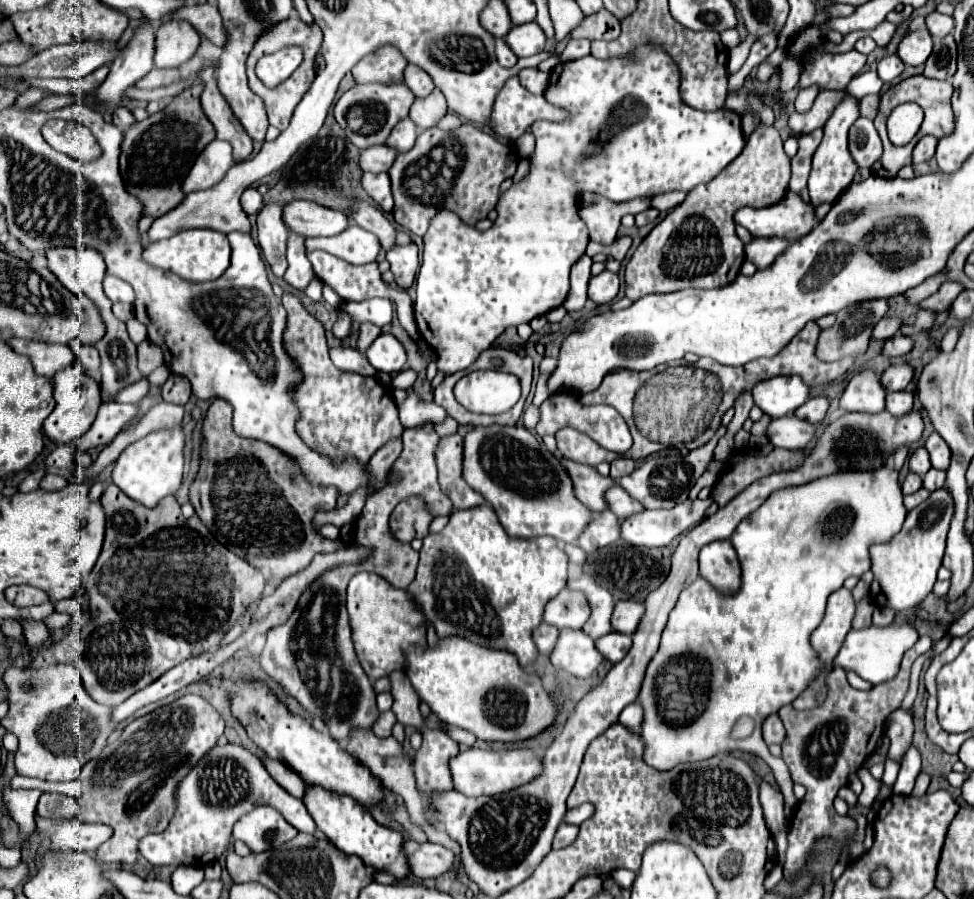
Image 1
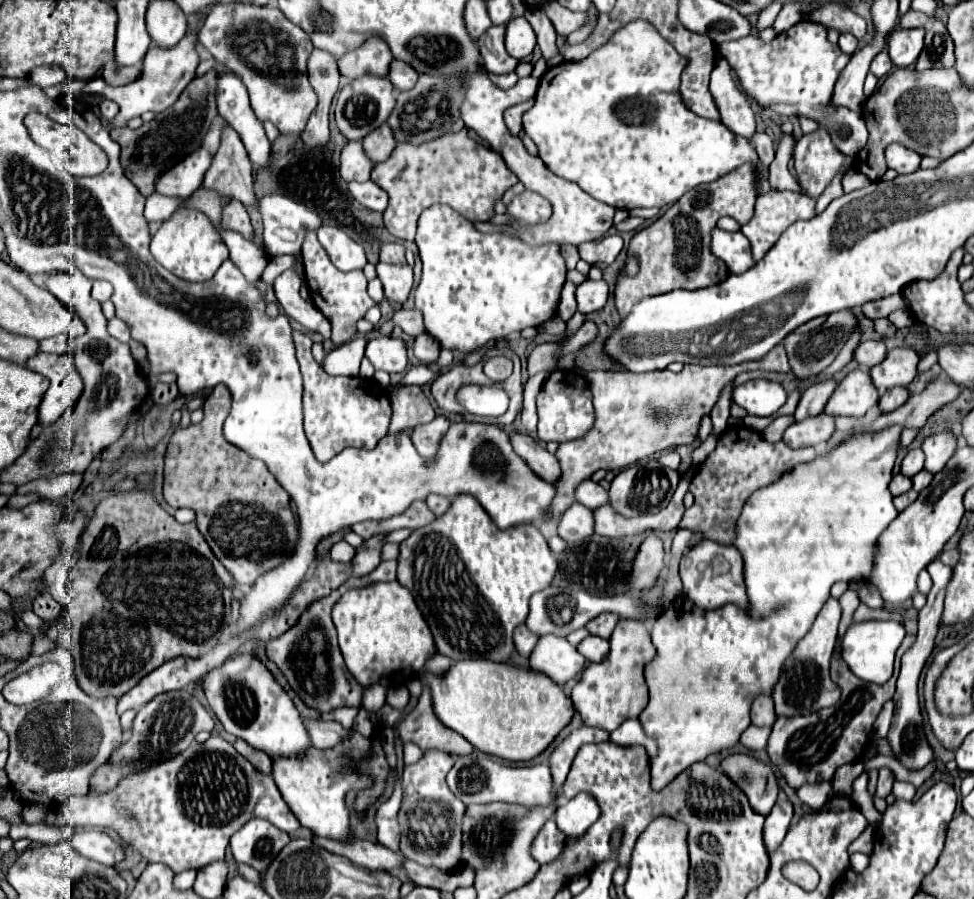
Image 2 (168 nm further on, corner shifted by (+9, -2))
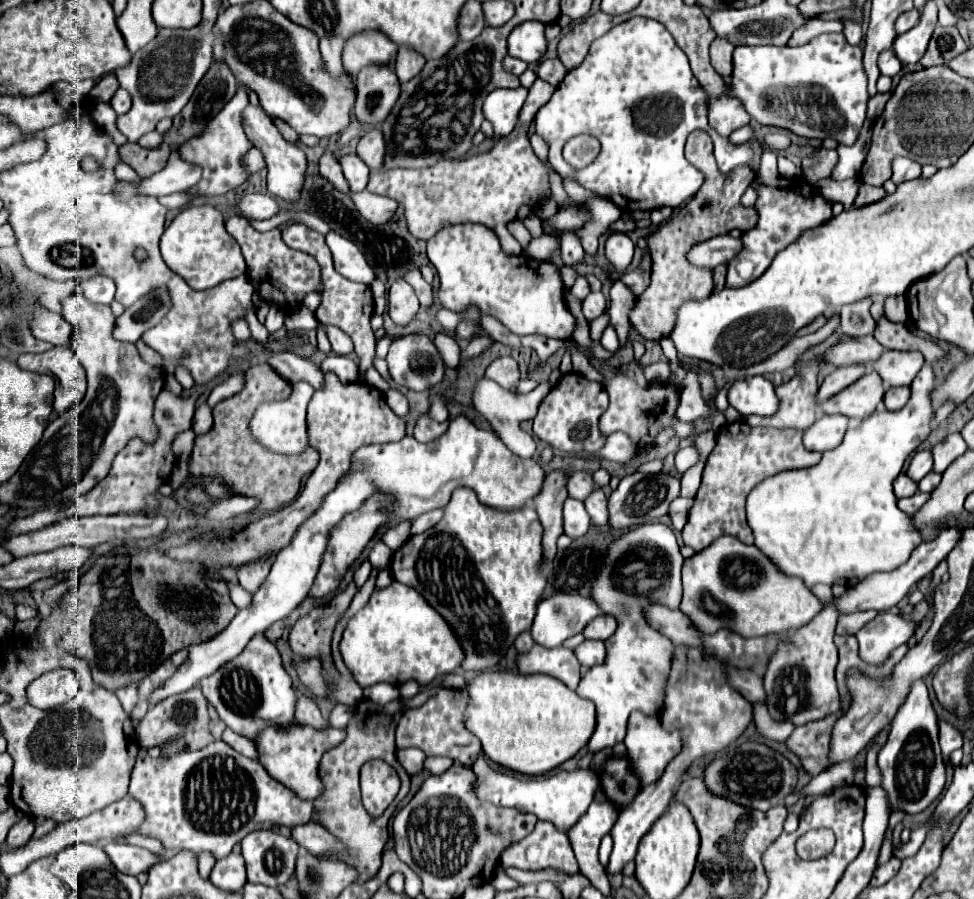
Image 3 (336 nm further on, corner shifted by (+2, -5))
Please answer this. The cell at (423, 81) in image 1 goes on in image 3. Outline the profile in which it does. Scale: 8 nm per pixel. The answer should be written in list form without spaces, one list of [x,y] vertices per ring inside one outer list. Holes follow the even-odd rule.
[[[400,46],[398,50],[398,56],[396,56],[396,64],[394,64],[394,70],[396,70],[396,76],[400,82],[408,82],[412,80],[420,68],[424,66],[424,56],[420,56],[418,52],[412,52],[412,48],[404,48]]]

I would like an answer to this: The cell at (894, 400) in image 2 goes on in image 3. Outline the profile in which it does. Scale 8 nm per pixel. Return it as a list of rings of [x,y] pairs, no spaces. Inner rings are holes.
[[[890,388],[884,394],[884,404],[888,410],[900,410],[910,400],[910,388]]]

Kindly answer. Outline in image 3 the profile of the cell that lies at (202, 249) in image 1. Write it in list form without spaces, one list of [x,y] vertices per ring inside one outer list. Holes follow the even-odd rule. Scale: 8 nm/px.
[[[210,204],[190,206],[182,210],[162,234],[160,250],[168,268],[182,276],[194,290],[208,290],[228,278],[236,278],[246,272],[246,262],[240,246],[226,232],[222,214]]]

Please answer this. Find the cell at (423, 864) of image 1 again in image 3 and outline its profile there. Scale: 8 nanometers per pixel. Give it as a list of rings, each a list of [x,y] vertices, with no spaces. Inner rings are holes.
[[[316,822],[292,828],[292,838],[314,856],[322,856],[326,852],[338,852],[342,848],[342,844]]]

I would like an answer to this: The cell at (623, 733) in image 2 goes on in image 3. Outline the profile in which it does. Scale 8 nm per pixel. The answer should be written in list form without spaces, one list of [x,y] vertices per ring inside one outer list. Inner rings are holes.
[[[632,712],[624,744],[628,748],[628,760],[632,760],[636,776],[640,776],[640,784],[652,784],[664,774],[664,768],[676,758],[676,752],[680,752],[680,732],[668,732],[660,724],[658,714],[646,716],[642,712]]]

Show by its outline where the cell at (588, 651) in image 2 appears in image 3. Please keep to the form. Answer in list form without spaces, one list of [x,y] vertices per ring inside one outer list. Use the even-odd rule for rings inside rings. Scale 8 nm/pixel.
[[[584,640],[578,648],[574,648],[574,652],[576,652],[576,658],[580,660],[580,664],[586,668],[602,664],[604,656],[606,656],[606,648],[604,648],[602,640]]]

